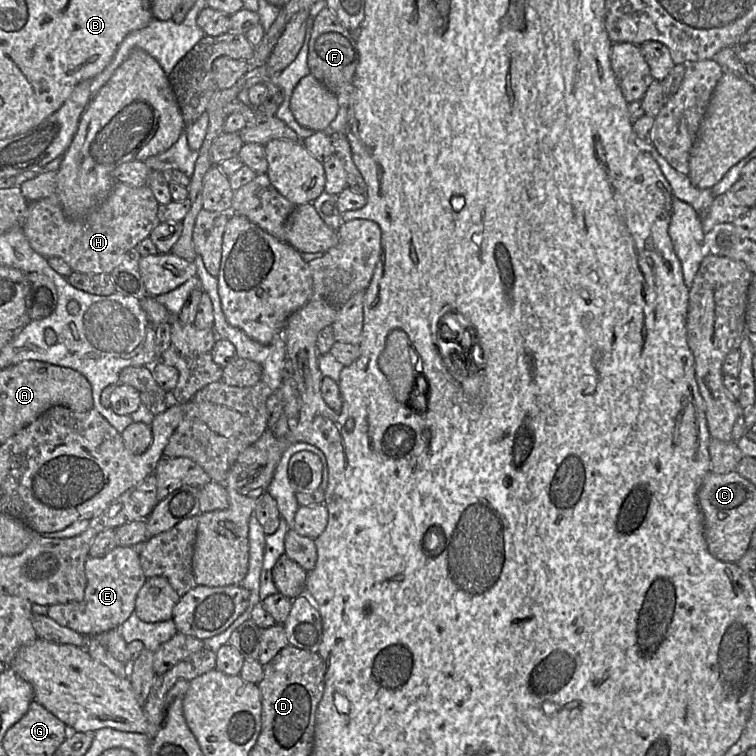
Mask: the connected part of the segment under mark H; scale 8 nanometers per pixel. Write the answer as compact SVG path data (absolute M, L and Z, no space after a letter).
M116 181L106 200L83 220L68 219L56 196L29 202L23 232L32 249L45 258L61 258L79 273L110 274L124 254L143 239L149 238L151 231L160 223L158 207L159 203L148 185L133 187Z

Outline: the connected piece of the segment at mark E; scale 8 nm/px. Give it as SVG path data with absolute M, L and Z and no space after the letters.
M116 546L101 558L89 555L85 575L87 585L83 600L50 605L46 615L85 637L118 629L134 613L137 594L148 579L141 568L138 549Z

